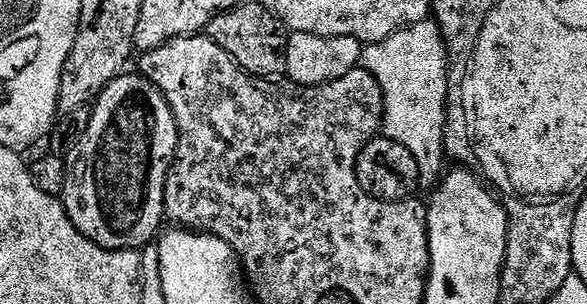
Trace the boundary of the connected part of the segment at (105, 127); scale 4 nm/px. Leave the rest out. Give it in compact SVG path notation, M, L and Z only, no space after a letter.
M143 75L128 76L114 78L91 106L92 118L78 146L80 158L77 159L76 165L74 161L74 168L62 194L62 200L68 218L82 235L86 235L86 239L101 245L104 249L140 251L145 245L153 244L154 238L161 232L160 224L165 224L166 179L172 160L176 158L180 136L174 111L160 88Z

